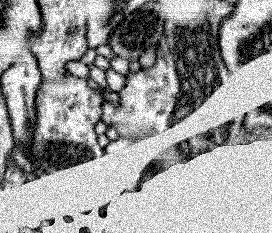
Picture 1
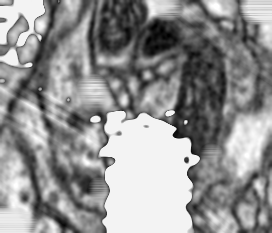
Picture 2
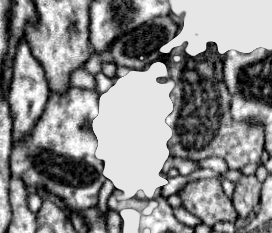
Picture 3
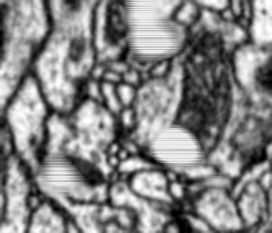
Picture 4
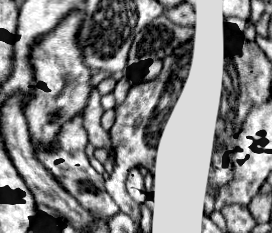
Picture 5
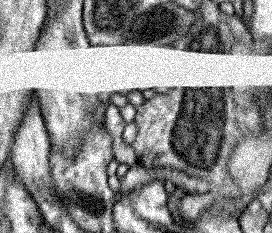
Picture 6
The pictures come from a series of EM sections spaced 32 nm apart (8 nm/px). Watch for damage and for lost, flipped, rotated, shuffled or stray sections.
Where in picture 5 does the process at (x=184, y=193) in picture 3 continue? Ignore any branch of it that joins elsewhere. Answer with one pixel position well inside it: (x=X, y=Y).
(x=239, y=220)

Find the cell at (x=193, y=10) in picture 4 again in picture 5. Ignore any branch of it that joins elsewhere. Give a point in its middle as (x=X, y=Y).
(x=182, y=16)

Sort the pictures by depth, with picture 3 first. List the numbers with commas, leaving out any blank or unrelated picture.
3, 1, 4, 6, 2, 5

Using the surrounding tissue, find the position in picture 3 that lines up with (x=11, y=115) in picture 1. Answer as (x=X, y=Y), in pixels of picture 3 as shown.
(x=11, y=134)

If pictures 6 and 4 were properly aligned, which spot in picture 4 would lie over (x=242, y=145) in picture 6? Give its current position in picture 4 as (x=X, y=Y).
(x=244, y=120)

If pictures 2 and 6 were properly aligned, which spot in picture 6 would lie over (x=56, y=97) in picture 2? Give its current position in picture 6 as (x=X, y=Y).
(x=62, y=122)

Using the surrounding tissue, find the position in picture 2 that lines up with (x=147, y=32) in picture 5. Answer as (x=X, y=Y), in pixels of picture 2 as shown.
(x=159, y=28)

